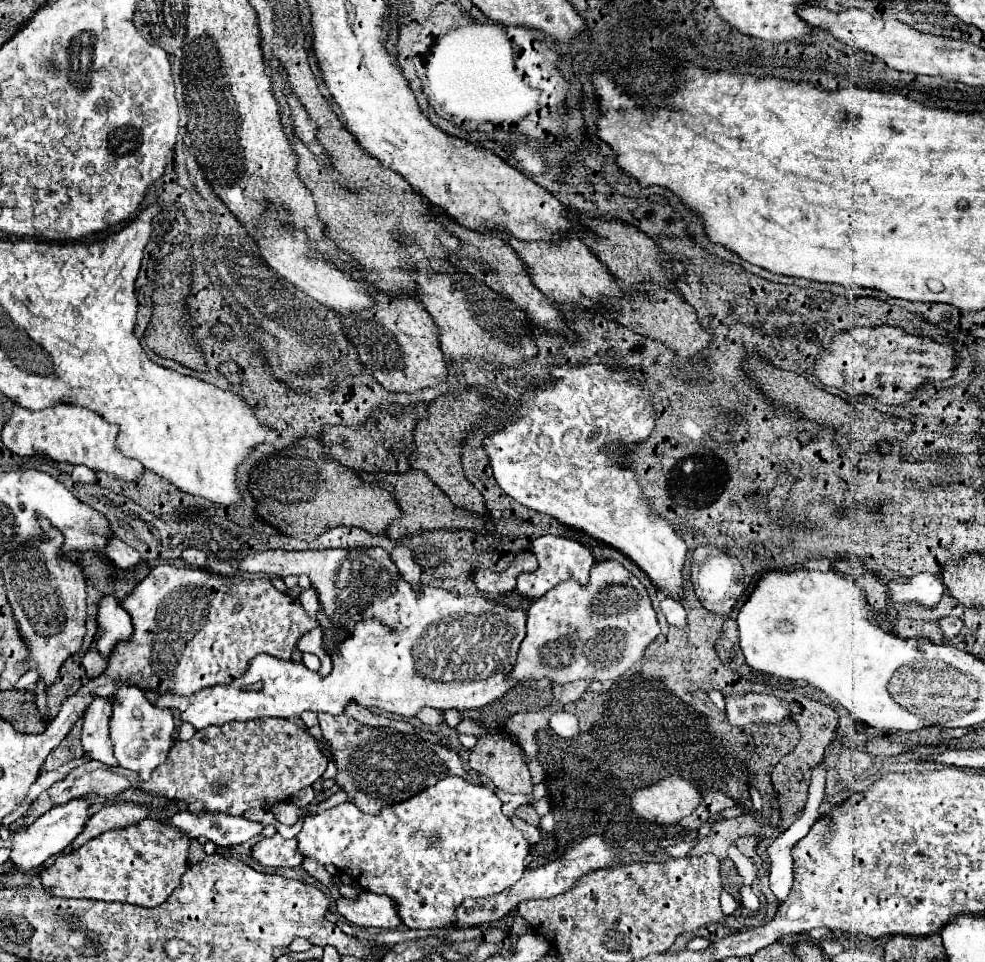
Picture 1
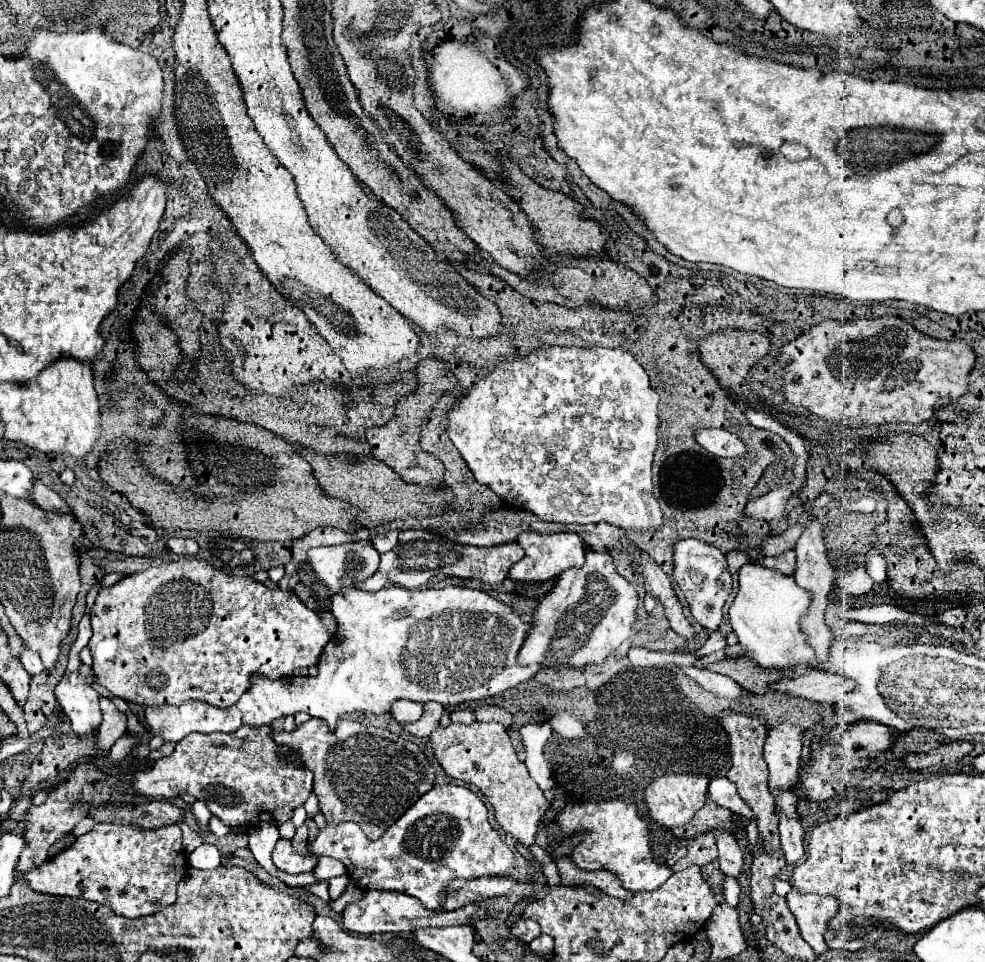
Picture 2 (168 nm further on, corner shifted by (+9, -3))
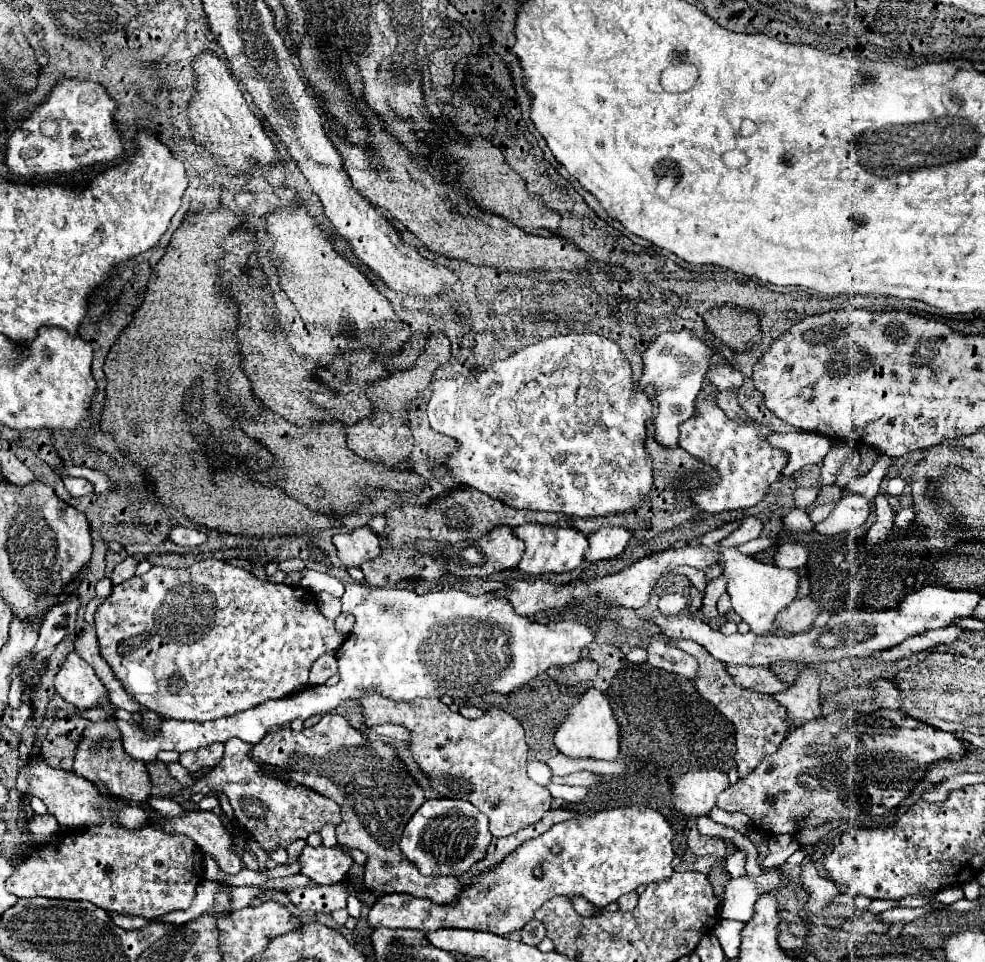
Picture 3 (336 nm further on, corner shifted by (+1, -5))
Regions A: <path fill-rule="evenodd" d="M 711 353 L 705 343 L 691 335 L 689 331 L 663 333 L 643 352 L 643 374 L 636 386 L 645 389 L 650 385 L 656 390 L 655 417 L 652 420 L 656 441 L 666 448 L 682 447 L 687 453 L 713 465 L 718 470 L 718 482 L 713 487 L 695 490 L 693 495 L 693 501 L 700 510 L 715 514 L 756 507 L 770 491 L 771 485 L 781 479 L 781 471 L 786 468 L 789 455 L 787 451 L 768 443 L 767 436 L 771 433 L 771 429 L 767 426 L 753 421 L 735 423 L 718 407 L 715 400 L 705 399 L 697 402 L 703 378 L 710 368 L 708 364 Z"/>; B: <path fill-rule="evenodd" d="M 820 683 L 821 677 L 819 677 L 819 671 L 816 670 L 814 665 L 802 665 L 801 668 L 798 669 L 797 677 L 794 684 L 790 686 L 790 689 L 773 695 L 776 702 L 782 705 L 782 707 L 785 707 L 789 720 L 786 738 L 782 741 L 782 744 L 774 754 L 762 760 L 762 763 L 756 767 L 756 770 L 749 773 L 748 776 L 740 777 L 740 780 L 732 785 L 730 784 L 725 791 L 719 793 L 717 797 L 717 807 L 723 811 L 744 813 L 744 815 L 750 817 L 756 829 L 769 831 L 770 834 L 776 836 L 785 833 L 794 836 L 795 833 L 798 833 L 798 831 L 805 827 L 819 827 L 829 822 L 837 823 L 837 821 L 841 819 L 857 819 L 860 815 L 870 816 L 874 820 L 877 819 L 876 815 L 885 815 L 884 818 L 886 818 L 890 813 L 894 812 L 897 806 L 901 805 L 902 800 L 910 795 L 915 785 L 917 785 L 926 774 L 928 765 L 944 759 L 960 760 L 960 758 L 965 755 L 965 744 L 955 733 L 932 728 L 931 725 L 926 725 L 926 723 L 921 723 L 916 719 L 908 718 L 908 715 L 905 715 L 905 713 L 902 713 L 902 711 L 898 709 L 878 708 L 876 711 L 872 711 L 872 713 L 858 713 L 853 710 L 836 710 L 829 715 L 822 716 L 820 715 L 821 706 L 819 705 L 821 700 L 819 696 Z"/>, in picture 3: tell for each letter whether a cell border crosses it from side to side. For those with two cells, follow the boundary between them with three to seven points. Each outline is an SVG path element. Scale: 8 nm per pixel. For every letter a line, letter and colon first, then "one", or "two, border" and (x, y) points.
A: two, border (696, 401), (694, 403), (695, 410), (691, 417), (684, 420), (678, 426), (678, 445)
B: two, border (820, 715), (803, 725), (787, 734)

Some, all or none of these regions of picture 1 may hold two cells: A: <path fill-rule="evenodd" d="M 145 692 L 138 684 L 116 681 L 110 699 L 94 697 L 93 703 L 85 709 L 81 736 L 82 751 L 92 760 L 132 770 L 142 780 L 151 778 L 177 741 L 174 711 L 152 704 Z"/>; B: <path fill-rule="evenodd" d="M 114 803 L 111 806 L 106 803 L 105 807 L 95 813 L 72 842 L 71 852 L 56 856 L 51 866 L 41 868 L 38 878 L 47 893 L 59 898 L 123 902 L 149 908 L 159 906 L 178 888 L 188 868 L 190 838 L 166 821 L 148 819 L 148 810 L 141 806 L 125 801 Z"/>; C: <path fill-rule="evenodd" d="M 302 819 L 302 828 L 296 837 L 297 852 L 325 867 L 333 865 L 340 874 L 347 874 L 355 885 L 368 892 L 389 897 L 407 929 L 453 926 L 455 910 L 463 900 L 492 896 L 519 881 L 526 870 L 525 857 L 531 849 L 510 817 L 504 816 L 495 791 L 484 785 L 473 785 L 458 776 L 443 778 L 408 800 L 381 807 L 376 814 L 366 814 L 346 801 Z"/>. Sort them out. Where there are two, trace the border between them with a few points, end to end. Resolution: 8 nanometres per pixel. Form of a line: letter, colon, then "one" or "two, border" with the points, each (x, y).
A: two, border (110, 699), (109, 736), (113, 747), (113, 755), (118, 764)
B: two, border (147, 819), (144, 818), (128, 825), (102, 831), (79, 847), (71, 849)
C: one

